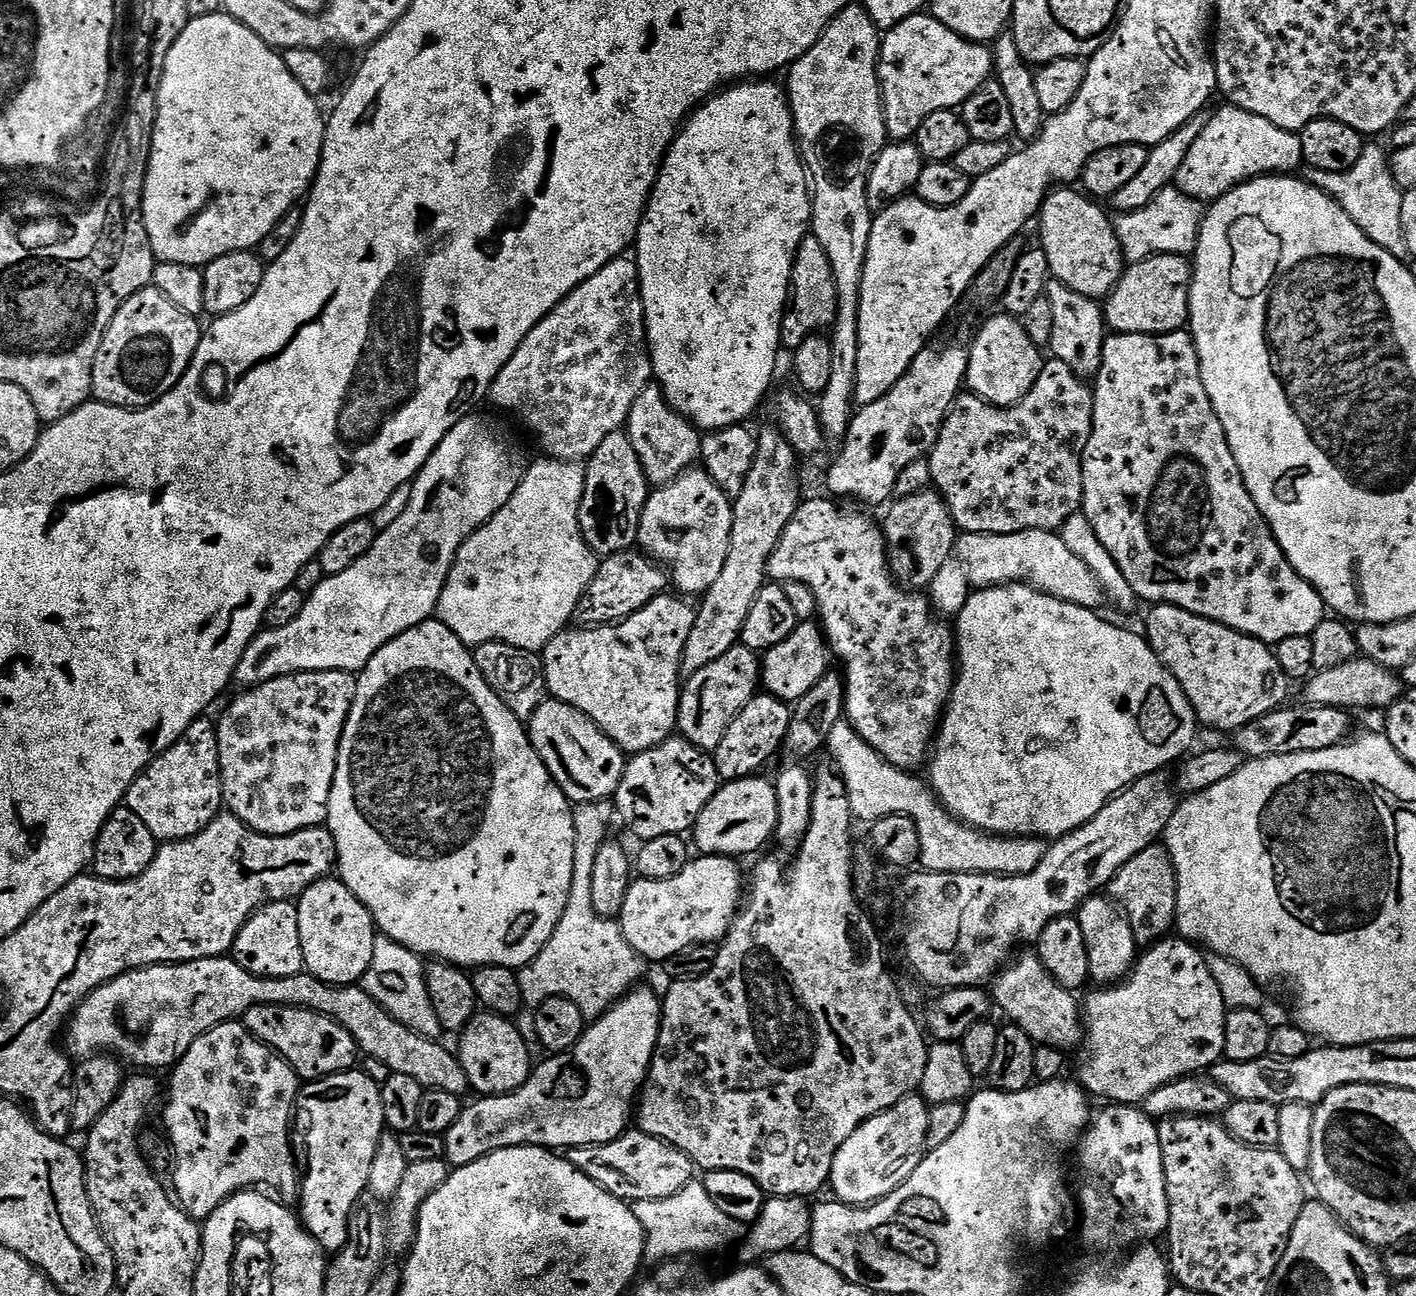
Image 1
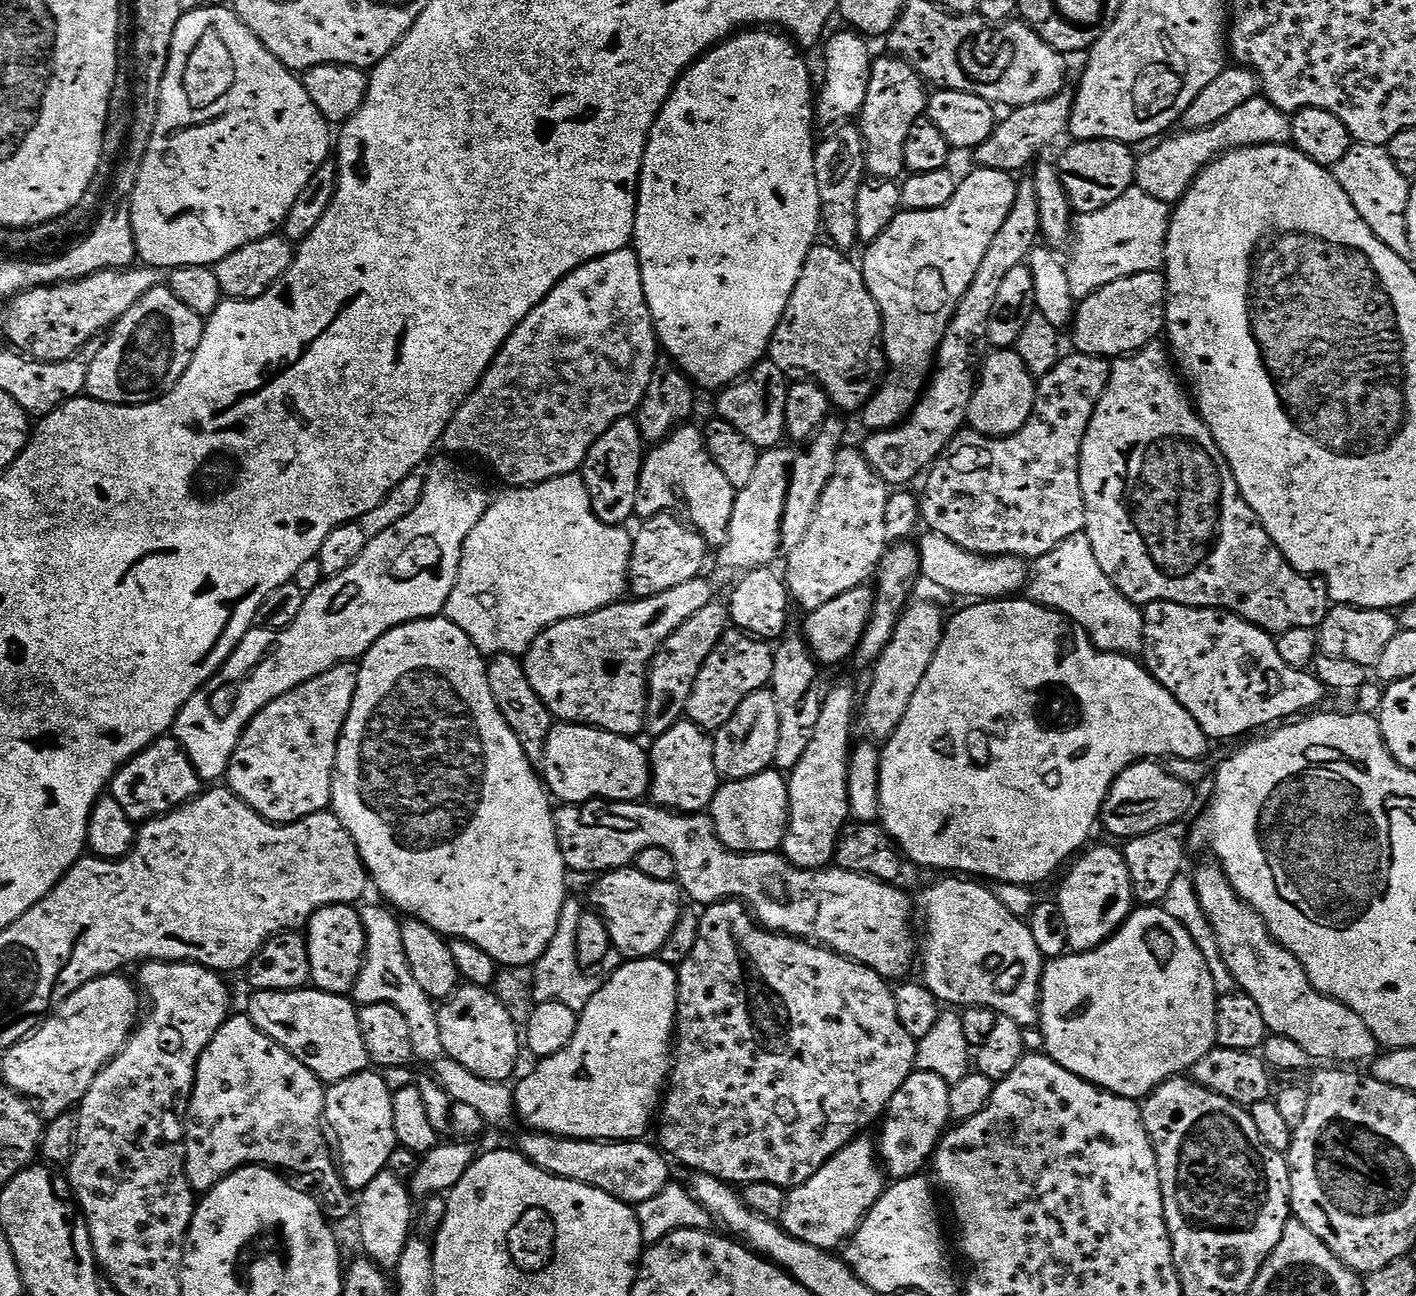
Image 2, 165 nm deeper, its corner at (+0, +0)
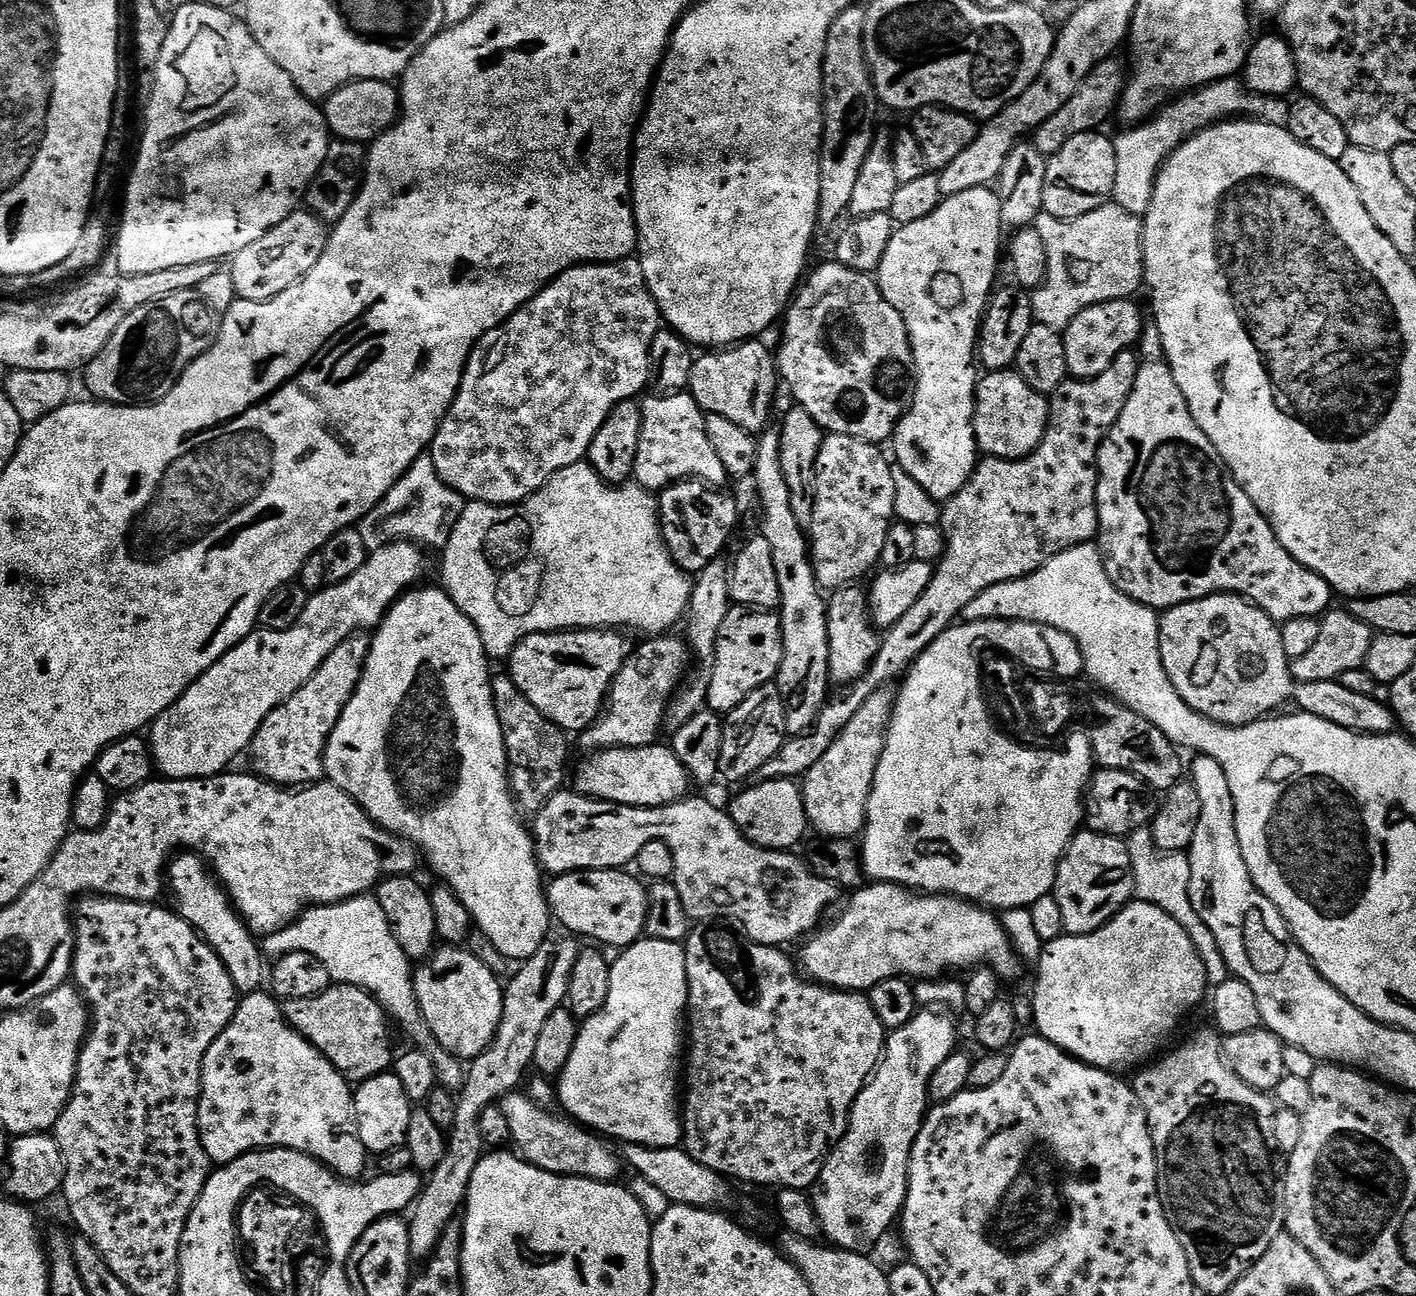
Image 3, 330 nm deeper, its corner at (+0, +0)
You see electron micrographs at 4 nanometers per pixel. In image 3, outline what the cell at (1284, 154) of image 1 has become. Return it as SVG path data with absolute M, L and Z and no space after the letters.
M1239 79L1217 80L1169 101L1150 119L1133 125L1132 130L1113 139L1117 159L1113 201L1128 213L1143 217L1153 198L1157 174L1174 149L1183 144L1195 132L1227 118L1259 118L1267 124L1287 125L1289 101L1279 96L1263 96L1251 92Z

